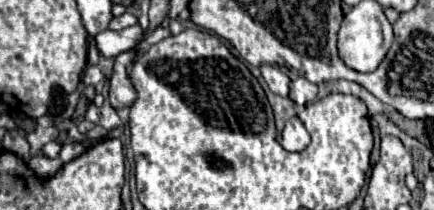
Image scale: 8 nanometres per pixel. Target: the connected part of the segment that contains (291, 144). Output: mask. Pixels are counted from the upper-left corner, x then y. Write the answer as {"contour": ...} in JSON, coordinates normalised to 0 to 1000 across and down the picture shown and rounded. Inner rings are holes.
{"contour":[[[673,557],[659,576],[659,605],[650,624],[650,700],[659,719],[696,719],[714,681],[714,643],[700,605],[700,586],[687,557]]]}

